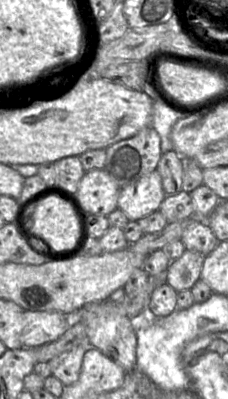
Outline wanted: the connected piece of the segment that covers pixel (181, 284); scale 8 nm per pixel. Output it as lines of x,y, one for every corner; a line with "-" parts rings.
185,250
179,259
171,261
168,266
166,284
176,292
190,290
200,279
204,258
198,252

